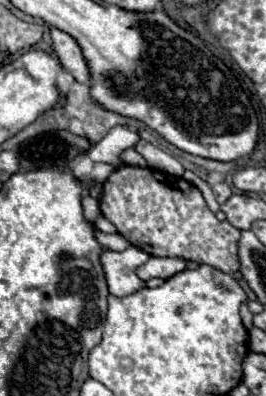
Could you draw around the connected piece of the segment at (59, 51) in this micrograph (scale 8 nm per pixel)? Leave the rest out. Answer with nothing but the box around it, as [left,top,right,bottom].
[50,28,90,84]

